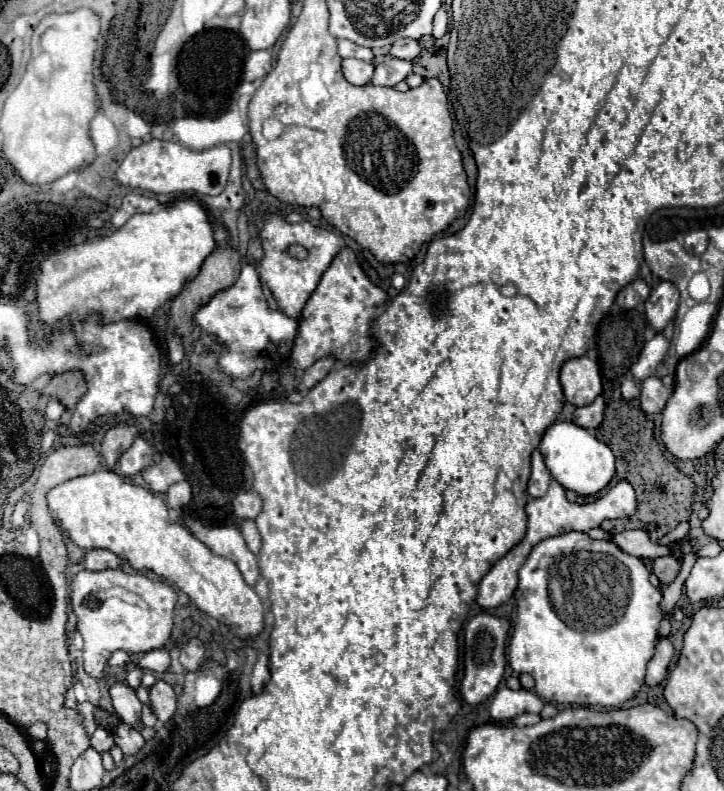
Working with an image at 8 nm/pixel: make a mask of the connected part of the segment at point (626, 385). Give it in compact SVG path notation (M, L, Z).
M628 378L622 382L622 398L624 400L632 400L640 396L640 382L636 382L634 378Z

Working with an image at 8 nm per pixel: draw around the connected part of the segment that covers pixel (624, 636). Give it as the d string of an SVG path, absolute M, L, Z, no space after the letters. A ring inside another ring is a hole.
M568 532L568 534L560 534L554 538L546 538L540 544L536 544L530 552L530 556L526 558L526 562L522 564L520 572L518 572L518 588L516 588L516 608L518 608L518 620L514 626L514 632L510 636L510 666L514 672L528 672L534 676L536 686L534 692L546 700L546 702L556 702L556 704L578 704L578 706L602 706L602 708L614 708L630 698L634 698L640 690L640 686L644 684L644 672L646 672L646 664L652 658L654 652L654 644L658 638L658 626L660 620L664 618L662 610L660 610L660 600L662 600L662 592L658 588L654 588L650 584L650 572L648 568L642 564L640 558L634 558L626 552L622 552L614 542L600 542L600 540L592 540L588 534L584 532ZM540 560L550 560L548 566L540 566Z

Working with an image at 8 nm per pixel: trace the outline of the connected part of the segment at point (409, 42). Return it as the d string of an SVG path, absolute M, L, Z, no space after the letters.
M400 38L390 46L390 56L402 58L402 60L414 60L420 56L420 52L422 52L420 44L412 38Z

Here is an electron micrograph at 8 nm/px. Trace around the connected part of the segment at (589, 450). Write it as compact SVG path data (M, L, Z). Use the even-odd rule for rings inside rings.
M554 422L546 428L540 452L544 456L544 462L550 470L550 474L568 490L574 490L578 494L596 494L600 492L614 476L614 454L612 450L598 440L594 434L590 434L586 428L574 424L574 422Z

